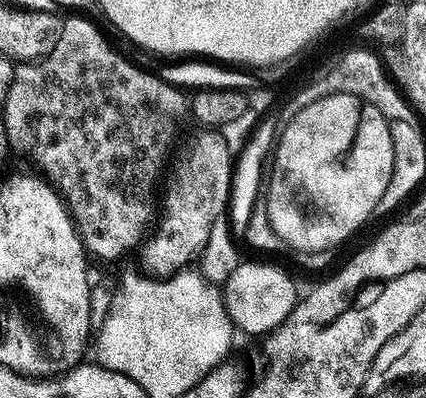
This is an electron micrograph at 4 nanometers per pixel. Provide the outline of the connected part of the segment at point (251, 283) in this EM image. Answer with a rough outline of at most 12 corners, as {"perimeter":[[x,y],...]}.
{"perimeter":[[242,260],[223,284],[238,330],[268,335],[297,306],[277,265]]}

